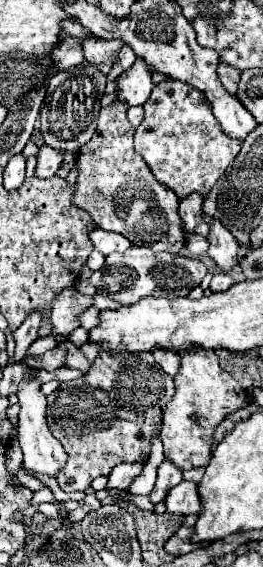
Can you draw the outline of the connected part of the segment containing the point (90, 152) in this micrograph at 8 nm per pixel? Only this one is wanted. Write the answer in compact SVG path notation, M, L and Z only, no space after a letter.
M124 101L102 107L94 137L82 145L76 155L78 179L74 205L90 213L98 227L124 235L132 241L132 245L146 245L154 249L154 253L180 253L186 243L186 233L182 219L178 217L178 197L172 189L154 179L150 167L134 151L134 127L130 125L126 111L128 105Z

